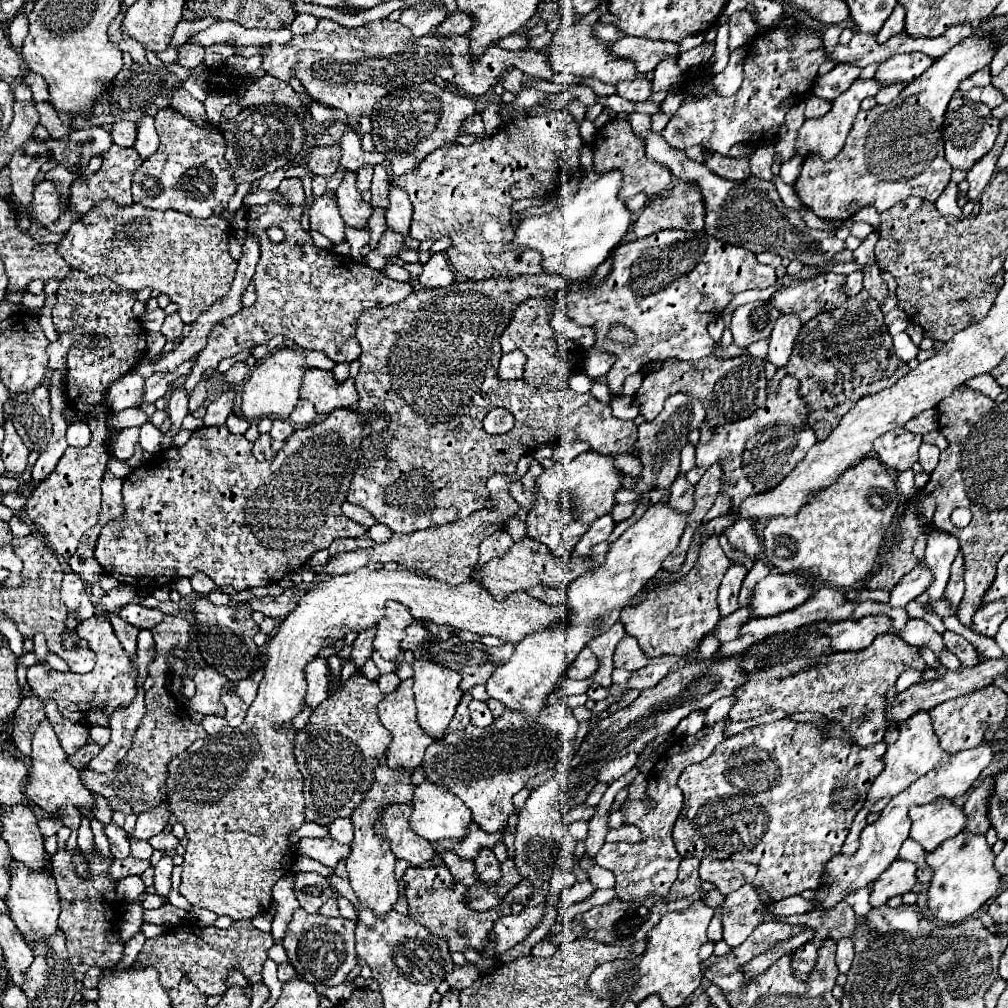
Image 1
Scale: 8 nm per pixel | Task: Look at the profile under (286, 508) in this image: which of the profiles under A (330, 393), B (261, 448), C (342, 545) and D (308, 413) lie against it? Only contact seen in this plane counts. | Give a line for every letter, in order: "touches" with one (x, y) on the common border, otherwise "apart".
A: touches (339, 408)
B: touches (259, 460)
C: touches (345, 537)
D: touches (307, 425)

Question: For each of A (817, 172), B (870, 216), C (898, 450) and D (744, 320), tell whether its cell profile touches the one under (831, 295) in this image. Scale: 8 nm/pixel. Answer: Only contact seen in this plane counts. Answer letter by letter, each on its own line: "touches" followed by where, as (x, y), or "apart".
A: apart
B: apart
C: apart
D: touches (775, 307)

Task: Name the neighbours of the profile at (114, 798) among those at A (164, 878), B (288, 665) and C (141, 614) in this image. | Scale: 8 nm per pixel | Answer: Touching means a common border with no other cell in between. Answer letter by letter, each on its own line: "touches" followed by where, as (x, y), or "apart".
A: apart
B: touches (172, 759)
C: touches (158, 623)

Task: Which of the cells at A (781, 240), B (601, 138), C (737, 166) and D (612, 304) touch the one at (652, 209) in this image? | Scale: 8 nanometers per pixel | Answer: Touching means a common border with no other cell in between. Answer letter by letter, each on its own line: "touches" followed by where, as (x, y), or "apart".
A: touches (701, 197)
B: touches (660, 193)
C: apart
D: touches (671, 228)

